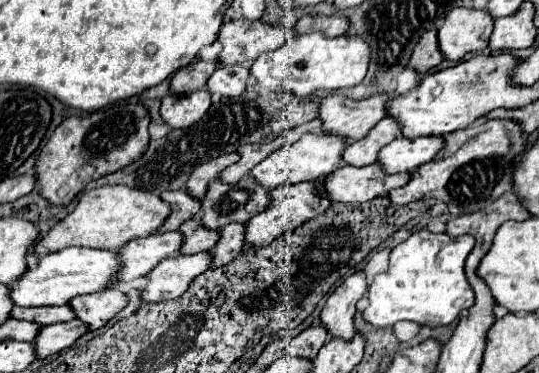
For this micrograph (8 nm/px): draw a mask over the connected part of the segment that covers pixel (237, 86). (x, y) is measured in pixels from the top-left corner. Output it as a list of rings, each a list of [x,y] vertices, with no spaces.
[[[228,65],[228,67],[218,67],[210,79],[206,89],[212,95],[222,95],[222,97],[238,97],[246,89],[246,79],[250,71],[244,65]]]

